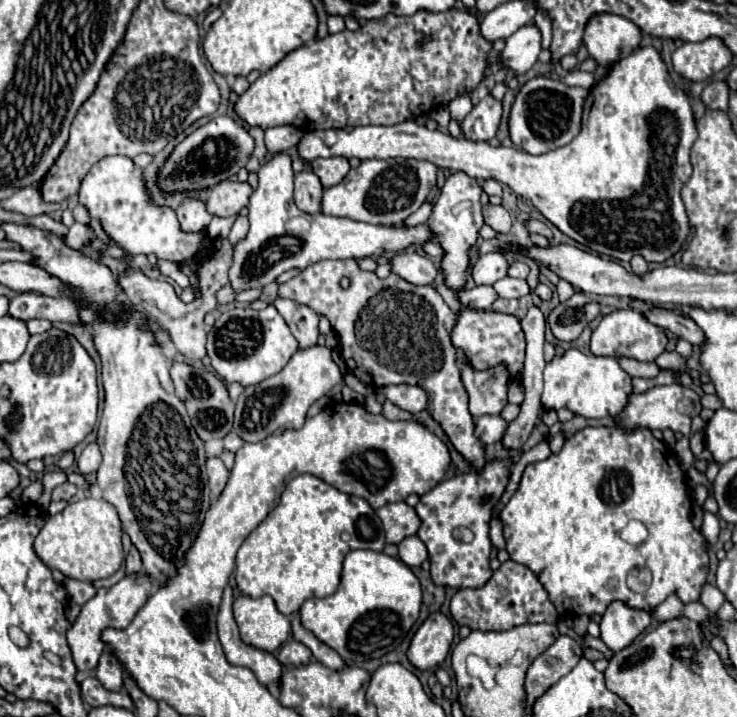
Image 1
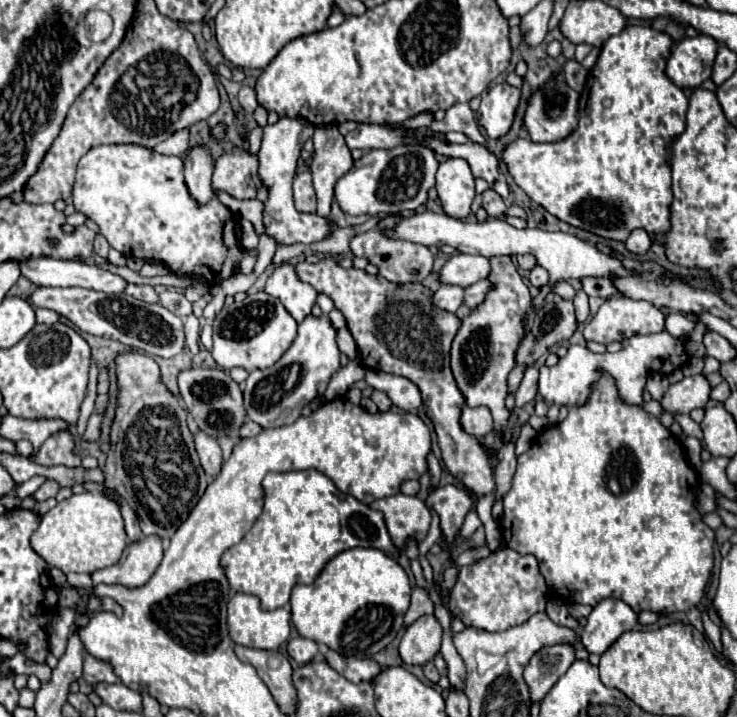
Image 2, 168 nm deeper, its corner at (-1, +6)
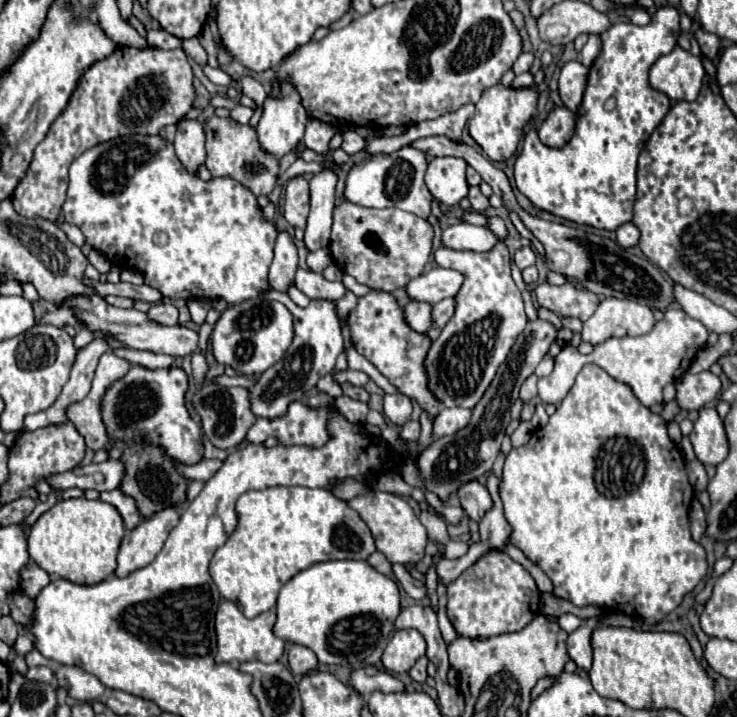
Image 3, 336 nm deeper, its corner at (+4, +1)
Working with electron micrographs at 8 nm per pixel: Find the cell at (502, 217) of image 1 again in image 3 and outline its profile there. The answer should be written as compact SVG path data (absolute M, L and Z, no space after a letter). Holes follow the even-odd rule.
M470 187L468 199L470 199L470 203L472 203L472 209L474 209L474 211L486 211L486 209L490 207L488 197L484 197L484 195L480 193L480 189L478 189L478 187Z

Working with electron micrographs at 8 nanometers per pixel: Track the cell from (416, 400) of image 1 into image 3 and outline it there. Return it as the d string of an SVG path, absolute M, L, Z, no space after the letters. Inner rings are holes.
M394 393L394 395L384 395L384 415L394 423L394 425L404 425L412 413L412 401L404 393Z

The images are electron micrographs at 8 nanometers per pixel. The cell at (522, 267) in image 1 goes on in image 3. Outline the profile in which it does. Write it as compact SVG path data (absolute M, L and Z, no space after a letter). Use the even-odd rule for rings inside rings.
M522 247L522 249L518 249L516 255L514 255L514 263L516 263L518 269L530 267L530 265L534 265L534 261L536 261L536 255L534 255L534 251L532 251L530 247Z

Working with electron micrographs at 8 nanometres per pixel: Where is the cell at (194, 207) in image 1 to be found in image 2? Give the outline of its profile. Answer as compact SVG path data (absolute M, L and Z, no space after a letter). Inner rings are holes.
M193 146L189 148L189 152L183 156L185 162L185 184L191 192L191 196L199 202L205 204L209 202L215 192L211 188L211 174L213 174L213 158L207 146Z

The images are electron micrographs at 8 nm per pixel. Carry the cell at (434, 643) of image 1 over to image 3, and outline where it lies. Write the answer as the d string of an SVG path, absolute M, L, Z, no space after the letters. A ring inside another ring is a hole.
M400 629L386 645L382 663L392 673L406 673L422 655L426 655L424 637L416 629Z

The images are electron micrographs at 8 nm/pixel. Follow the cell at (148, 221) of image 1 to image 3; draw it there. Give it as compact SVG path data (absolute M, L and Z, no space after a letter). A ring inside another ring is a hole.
M128 135L128 137L120 137L120 139L112 139L108 143L100 143L88 151L84 151L78 159L72 161L70 165L70 185L68 185L68 197L62 205L62 213L64 219L68 223L74 223L82 229L82 233L86 235L86 241L92 245L92 249L100 251L106 259L116 261L116 263L130 263L136 271L140 271L146 279L146 285L158 289L162 293L164 299L224 299L228 303L242 303L244 299L254 299L258 297L266 287L268 287L268 267L272 263L274 257L274 243L276 243L276 227L270 221L262 219L262 211L256 203L256 197L246 189L240 187L240 183L236 183L234 179L212 179L210 183L202 181L196 175L188 175L188 171L184 171L182 163L176 159L174 155L174 147L170 143L166 143L164 139L150 137L150 135Z

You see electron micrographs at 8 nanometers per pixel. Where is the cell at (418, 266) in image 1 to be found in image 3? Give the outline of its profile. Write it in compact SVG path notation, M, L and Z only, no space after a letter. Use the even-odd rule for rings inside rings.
M344 201L334 209L330 253L334 263L356 281L368 285L370 289L392 293L422 275L432 253L432 237L432 225L412 213L396 207L366 209Z

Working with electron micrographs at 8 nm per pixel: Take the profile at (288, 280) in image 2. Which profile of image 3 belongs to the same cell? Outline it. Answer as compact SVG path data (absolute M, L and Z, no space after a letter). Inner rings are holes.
M280 233L274 247L274 261L270 265L268 283L276 291L288 291L294 285L294 275L298 269L298 251L288 233Z

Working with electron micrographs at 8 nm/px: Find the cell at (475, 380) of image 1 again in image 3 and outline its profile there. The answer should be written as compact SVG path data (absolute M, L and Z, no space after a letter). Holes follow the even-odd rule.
M504 243L496 251L476 255L474 251L452 251L440 247L434 253L440 267L450 267L466 275L466 285L456 295L456 315L432 341L426 357L426 371L434 395L444 407L474 409L490 387L498 367L508 357L516 337L526 327L522 293L510 275L510 255Z

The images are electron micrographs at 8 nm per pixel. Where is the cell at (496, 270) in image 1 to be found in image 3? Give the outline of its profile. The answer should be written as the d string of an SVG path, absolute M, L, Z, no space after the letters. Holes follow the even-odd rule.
M434 267L428 273L422 273L420 277L412 279L406 285L406 291L412 299L416 301L428 301L428 303L438 303L446 297L454 297L464 283L464 275L454 269L444 269L444 267Z

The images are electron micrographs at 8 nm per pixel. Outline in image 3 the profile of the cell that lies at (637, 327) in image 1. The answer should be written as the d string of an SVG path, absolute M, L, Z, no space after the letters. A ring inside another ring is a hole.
M604 299L596 313L584 321L580 331L582 341L600 345L610 337L636 337L646 335L654 327L654 315L650 307L632 303L628 299Z

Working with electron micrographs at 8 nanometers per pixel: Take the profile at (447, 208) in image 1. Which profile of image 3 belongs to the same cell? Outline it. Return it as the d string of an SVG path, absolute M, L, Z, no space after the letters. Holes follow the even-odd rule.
M436 157L426 171L426 185L432 197L446 207L458 205L468 195L466 163L458 157Z

